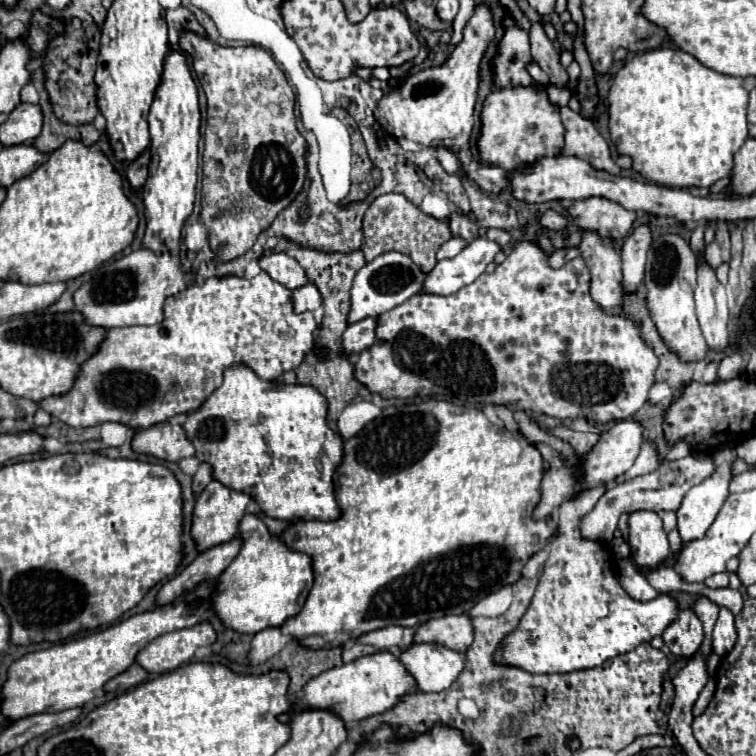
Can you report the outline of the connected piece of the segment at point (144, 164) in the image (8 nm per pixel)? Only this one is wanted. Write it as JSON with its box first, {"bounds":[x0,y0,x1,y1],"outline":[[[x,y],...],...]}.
{"bounds":[126,149,150,191],"outline":[[[146,149],[136,161],[132,161],[132,163],[128,165],[126,177],[128,177],[128,181],[130,181],[132,191],[134,191],[134,189],[140,189],[140,187],[146,183],[146,177],[148,177],[148,163],[150,163],[150,151]]]}

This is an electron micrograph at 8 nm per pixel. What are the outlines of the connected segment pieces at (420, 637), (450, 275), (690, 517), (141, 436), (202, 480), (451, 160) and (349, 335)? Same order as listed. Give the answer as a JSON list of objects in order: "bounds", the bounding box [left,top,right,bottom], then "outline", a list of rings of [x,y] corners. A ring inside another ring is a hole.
[{"bounds":[414,615,472,651],"outline":[[[448,615],[420,625],[414,643],[440,643],[452,651],[466,651],[472,645],[472,621],[468,615]]]},{"bounds":[420,237,500,295],"outline":[[[486,237],[474,239],[456,257],[442,259],[436,263],[436,267],[426,275],[420,293],[430,293],[430,295],[456,293],[460,287],[476,281],[484,273],[484,269],[494,261],[494,255],[498,251],[500,245],[496,241],[488,241]]]},{"bounds":[676,443,736,541],"outline":[[[724,443],[724,447],[718,447],[714,453],[712,453],[712,459],[716,463],[716,471],[704,479],[702,483],[694,485],[686,495],[684,495],[684,501],[680,505],[680,509],[676,511],[678,515],[678,529],[680,529],[680,537],[682,541],[692,541],[692,539],[700,539],[708,527],[712,525],[712,521],[716,519],[722,503],[726,501],[726,497],[730,495],[728,491],[728,485],[732,481],[732,463],[736,461],[736,449],[730,445],[730,443]]]},{"bounds":[132,423,194,461],"outline":[[[160,423],[138,429],[132,439],[132,449],[134,453],[152,455],[162,461],[180,461],[194,455],[194,447],[178,423]]]},{"bounds":[192,463,212,495],"outline":[[[200,463],[196,475],[194,475],[194,483],[192,483],[192,491],[194,495],[200,495],[200,491],[212,481],[212,469],[208,463]]]},{"bounds":[438,147,460,173],"outline":[[[438,147],[438,161],[442,163],[442,167],[448,171],[448,173],[456,173],[458,171],[458,165],[460,161],[456,159],[456,153],[454,151],[448,151],[448,147]]]},{"bounds":[342,317,376,355],"outline":[[[368,317],[362,321],[356,321],[352,325],[348,325],[344,339],[342,339],[342,347],[346,355],[354,355],[360,353],[364,349],[368,349],[376,339],[376,317]]]}]

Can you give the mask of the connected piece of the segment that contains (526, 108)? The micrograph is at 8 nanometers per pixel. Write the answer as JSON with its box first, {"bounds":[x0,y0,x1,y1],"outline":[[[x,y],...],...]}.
{"bounds":[478,87,564,173],"outline":[[[512,87],[492,91],[480,111],[480,137],[478,137],[478,153],[484,163],[502,167],[506,173],[520,171],[526,165],[536,163],[542,157],[558,157],[564,147],[564,125],[560,121],[560,111],[546,97],[546,91],[538,91],[536,87]]]}

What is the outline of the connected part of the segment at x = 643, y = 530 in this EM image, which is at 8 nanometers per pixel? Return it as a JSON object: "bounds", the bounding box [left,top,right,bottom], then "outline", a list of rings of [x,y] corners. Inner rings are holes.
{"bounds":[628,509,670,567],"outline":[[[638,509],[628,515],[632,559],[640,567],[658,567],[670,555],[670,545],[658,513]]]}

